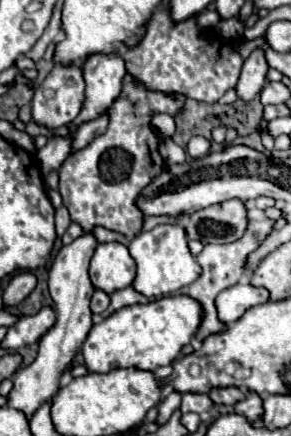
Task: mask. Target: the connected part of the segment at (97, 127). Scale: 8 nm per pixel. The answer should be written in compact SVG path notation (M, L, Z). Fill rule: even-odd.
M105 111L103 115L99 115L99 117L95 117L95 119L83 123L83 125L77 129L77 133L75 133L75 139L73 139L73 151L85 147L87 143L91 143L93 137L101 135L101 133L107 129L107 123L109 123L109 113L107 113L107 111Z

